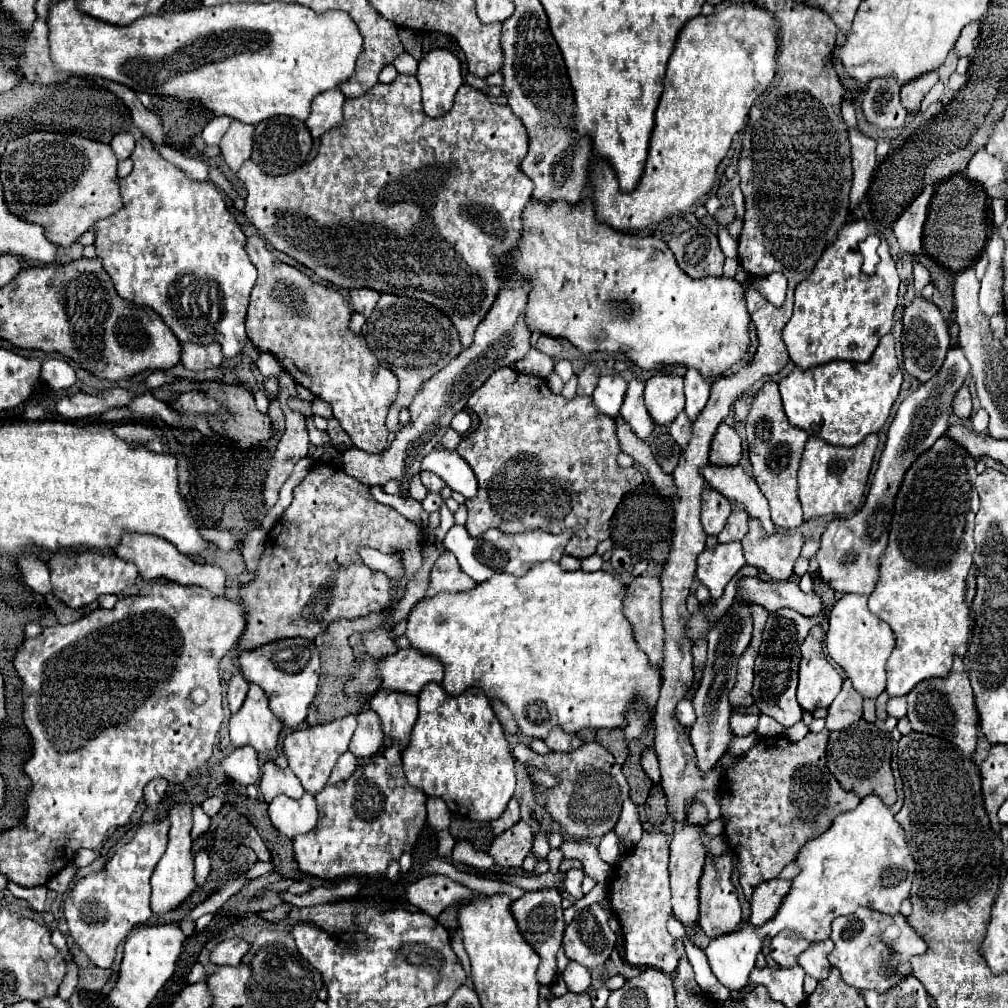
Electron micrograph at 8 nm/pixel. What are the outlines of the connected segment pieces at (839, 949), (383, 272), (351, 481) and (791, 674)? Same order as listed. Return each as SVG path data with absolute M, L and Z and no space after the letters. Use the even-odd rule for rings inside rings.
M858 908L850 916L836 918L830 938L836 944L828 956L830 964L840 970L840 976L846 984L860 990L886 992L910 974L910 958L926 952L926 942L910 928L904 916L888 916L868 908ZM890 928L898 928L896 938L894 934L886 934Z
M398 74L398 78L392 84L376 84L366 94L358 98L348 98L344 104L344 122L338 128L332 128L332 132L326 132L322 136L320 150L316 158L304 166L300 166L296 172L290 172L286 176L268 176L264 174L252 160L246 160L242 170L238 172L240 180L244 180L244 186L248 190L244 216L250 224L258 228L258 232L280 252L288 254L296 262L304 264L306 268L314 270L322 280L334 284L336 288L372 288L382 294L398 294L408 296L416 300L424 300L438 310L446 310L446 316L450 316L450 322L458 330L462 348L468 348L474 338L476 326L484 320L488 310L492 308L498 288L502 286L502 268L506 266L508 256L514 252L520 230L522 230L522 212L526 204L530 202L532 184L526 174L520 170L520 162L526 156L528 150L528 136L526 128L522 126L520 118L510 110L510 106L494 104L488 100L486 94L476 90L470 84L462 84L454 106L448 114L442 118L430 118L424 114L420 104L420 84L414 76Z
M314 466L308 476L294 488L294 500L282 518L272 528L266 550L258 562L256 578L244 586L240 586L238 596L246 602L244 606L250 610L248 626L242 634L236 652L234 664L238 666L238 656L244 650L260 648L262 644L282 640L282 638L310 638L314 640L318 632L326 630L330 622L342 618L360 618L368 614L380 614L384 606L390 602L390 580L380 574L372 572L356 552L358 546L372 546L380 552L402 552L408 578L420 568L422 564L422 548L424 548L424 534L422 530L400 516L392 506L380 504L370 494L370 488L358 482L356 478L342 472L342 468L332 466Z
M782 608L774 614L770 614L766 628L764 628L764 642L760 648L760 654L756 658L756 678L754 678L754 704L758 710L776 722L780 722L784 728L794 726L802 720L802 708L796 700L796 686L798 686L798 664L800 664L800 646L812 626L822 624L828 618L828 612L822 610L816 616L802 616L796 610Z

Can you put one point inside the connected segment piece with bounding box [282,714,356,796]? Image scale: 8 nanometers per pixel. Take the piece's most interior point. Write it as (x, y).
(311, 754)

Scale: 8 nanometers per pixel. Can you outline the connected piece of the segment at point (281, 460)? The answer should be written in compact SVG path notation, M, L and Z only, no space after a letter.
M284 406L284 416L286 416L286 432L270 460L268 476L264 484L266 506L274 506L278 502L280 486L290 476L294 464L308 454L308 446L310 446L304 416L298 410L292 410L290 406Z

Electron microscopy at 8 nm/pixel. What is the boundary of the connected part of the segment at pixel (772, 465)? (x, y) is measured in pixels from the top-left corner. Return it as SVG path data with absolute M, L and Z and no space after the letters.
M768 380L754 394L754 402L750 406L750 414L746 420L746 440L750 442L752 474L760 486L760 492L770 504L772 522L784 530L798 528L804 522L804 518L802 518L802 506L796 494L796 472L800 466L800 456L808 440L808 434L800 428L790 426L780 402L778 384L772 380Z

